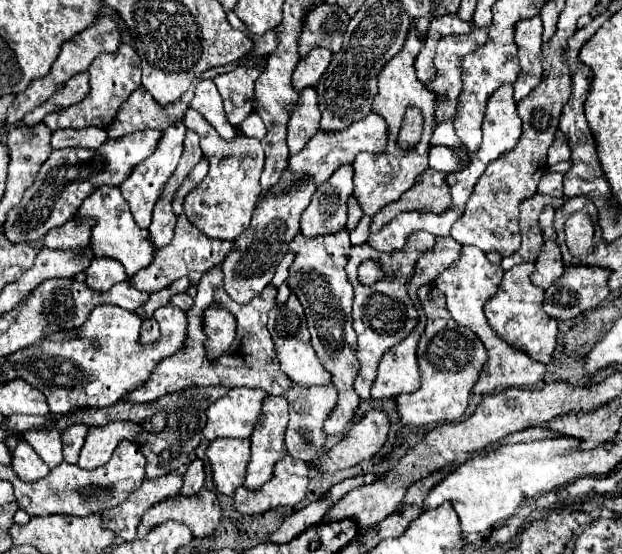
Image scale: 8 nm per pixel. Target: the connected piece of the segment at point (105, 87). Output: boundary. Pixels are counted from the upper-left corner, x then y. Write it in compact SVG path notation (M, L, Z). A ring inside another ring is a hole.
M122 43L116 53L98 55L92 61L88 73L90 73L90 91L88 91L88 95L80 103L74 103L72 107L58 109L58 111L50 113L44 119L44 123L52 131L62 129L62 127L82 129L82 127L90 127L90 125L96 125L100 129L108 129L108 125L112 125L112 117L116 115L120 105L130 97L130 93L134 89L140 87L140 57L130 45Z

